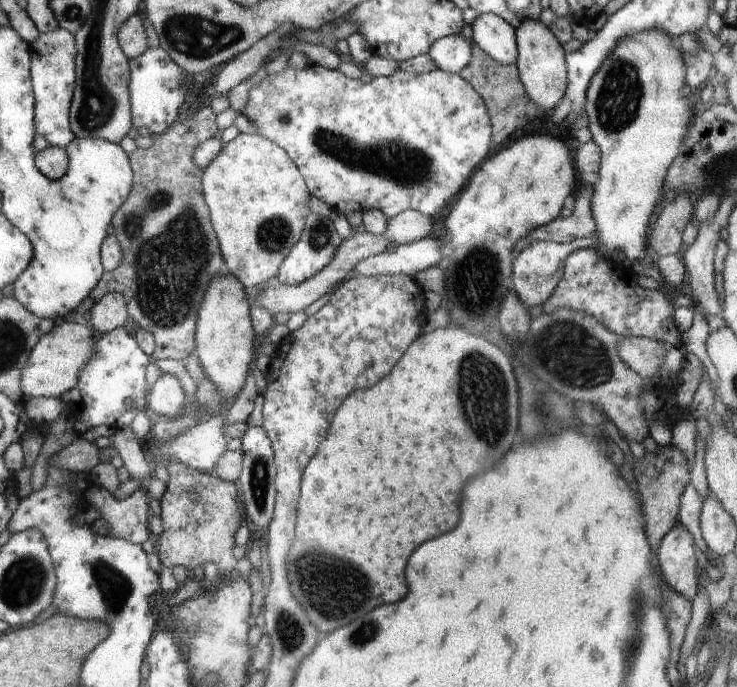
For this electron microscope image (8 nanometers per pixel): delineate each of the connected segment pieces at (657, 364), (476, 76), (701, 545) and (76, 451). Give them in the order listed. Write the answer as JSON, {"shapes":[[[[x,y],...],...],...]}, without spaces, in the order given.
{"shapes":[[[[620,337],[617,342],[617,356],[629,370],[640,377],[655,378],[663,364],[665,348],[648,338]]],[[[471,43],[471,61],[460,72],[459,78],[467,82],[481,98],[487,116],[491,118],[491,140],[495,147],[500,146],[501,142],[507,140],[509,134],[515,130],[519,118],[523,116],[525,104],[529,102],[520,80],[517,78],[516,64],[500,64],[481,51],[480,47]]],[[[690,483],[684,486],[680,496],[677,520],[690,532],[694,544],[703,552],[708,553],[708,548],[703,540],[699,528],[698,514],[702,498]]],[[[83,435],[63,447],[62,450],[49,460],[49,465],[59,465],[69,472],[87,472],[92,471],[101,463],[101,450],[95,443],[85,440]]]]}

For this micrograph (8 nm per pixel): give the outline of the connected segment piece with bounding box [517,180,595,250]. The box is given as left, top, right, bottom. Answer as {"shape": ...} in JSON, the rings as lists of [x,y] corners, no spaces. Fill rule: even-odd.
{"shape":[[[587,180],[585,186],[581,187],[579,192],[573,196],[574,205],[571,216],[562,219],[552,220],[547,226],[541,229],[531,230],[529,234],[525,234],[525,238],[519,238],[517,244],[521,244],[525,250],[525,246],[539,242],[540,239],[556,243],[568,243],[569,241],[580,239],[583,237],[588,240],[595,234],[595,224],[593,224],[593,216],[591,216],[591,196],[593,196],[593,182]]]}

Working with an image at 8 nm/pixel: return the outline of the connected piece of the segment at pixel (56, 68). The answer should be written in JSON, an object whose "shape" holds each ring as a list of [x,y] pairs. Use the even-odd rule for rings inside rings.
{"shape":[[[63,27],[49,34],[41,33],[39,40],[32,45],[32,82],[36,95],[36,136],[45,136],[47,142],[53,147],[66,148],[75,137],[71,130],[70,110],[74,100],[76,88],[76,59],[77,44],[76,36]]]}

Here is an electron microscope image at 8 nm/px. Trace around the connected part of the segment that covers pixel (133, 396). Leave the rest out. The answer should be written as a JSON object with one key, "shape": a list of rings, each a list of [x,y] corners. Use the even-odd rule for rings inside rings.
{"shape":[[[123,328],[107,333],[97,342],[95,356],[81,370],[79,383],[67,395],[74,414],[91,427],[105,425],[119,430],[130,426],[147,403],[147,368],[151,358],[141,350],[136,338]]]}

